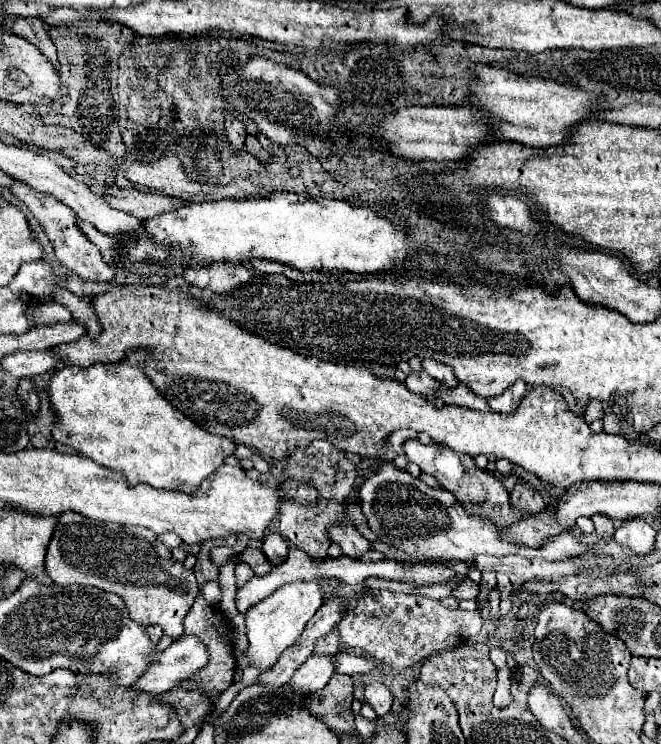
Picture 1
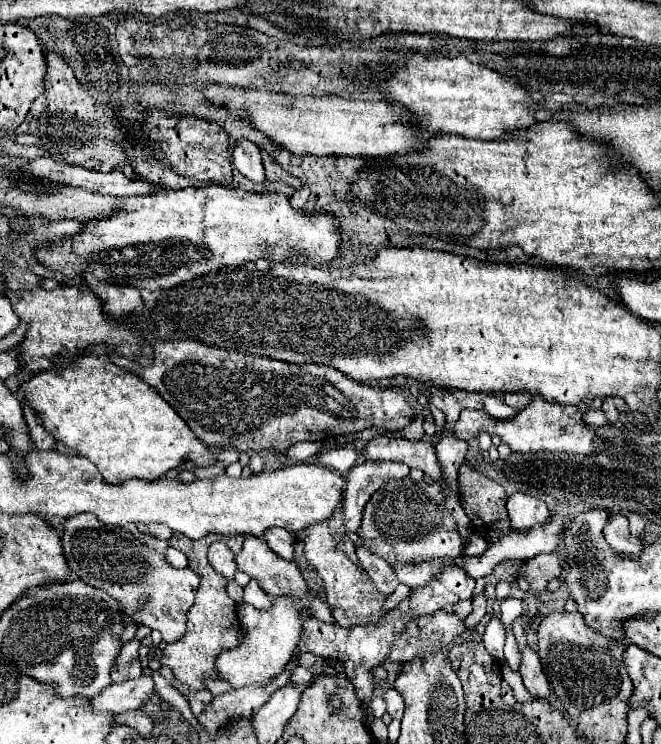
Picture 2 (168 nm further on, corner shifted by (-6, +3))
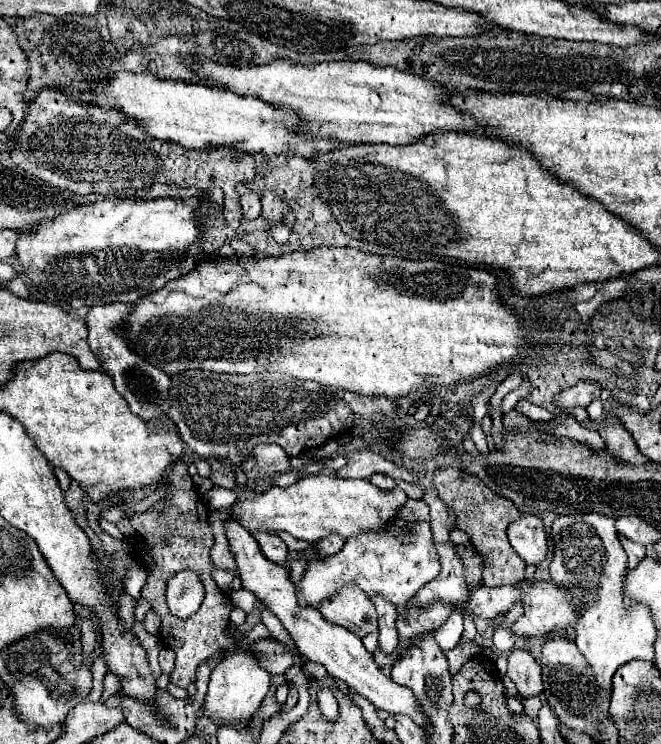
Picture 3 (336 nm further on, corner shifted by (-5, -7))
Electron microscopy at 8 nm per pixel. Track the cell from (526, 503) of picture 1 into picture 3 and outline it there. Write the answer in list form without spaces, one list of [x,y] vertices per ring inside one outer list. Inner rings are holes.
[[[523,515],[507,529],[509,543],[515,553],[531,565],[539,565],[547,555],[547,535],[543,521],[535,515]]]

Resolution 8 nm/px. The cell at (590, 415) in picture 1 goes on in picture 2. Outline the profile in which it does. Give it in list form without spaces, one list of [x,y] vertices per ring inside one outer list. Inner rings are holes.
[[[617,396],[604,399],[602,411],[606,415],[607,421],[612,424],[619,420],[621,413],[626,412],[627,405],[625,401]]]

